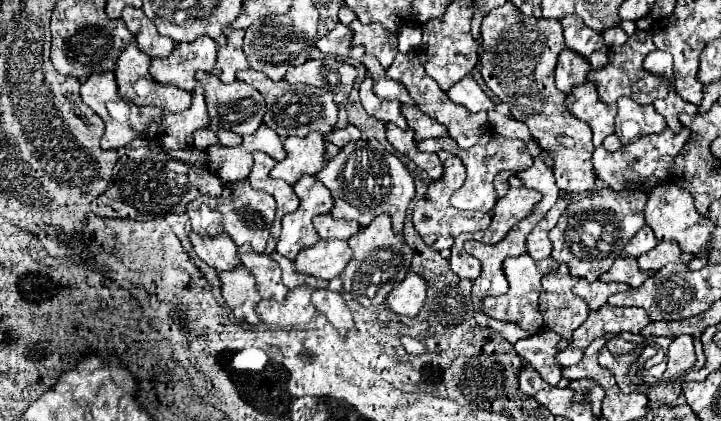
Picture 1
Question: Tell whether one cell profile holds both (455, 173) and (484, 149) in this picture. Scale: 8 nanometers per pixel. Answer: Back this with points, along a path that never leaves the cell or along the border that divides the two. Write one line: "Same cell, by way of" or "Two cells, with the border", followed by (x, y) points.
Two cells, with the border (438, 154), (441, 150), (449, 151), (457, 155), (466, 168), (467, 179), (464, 186), (452, 195), (451, 204), (461, 210), (488, 214)

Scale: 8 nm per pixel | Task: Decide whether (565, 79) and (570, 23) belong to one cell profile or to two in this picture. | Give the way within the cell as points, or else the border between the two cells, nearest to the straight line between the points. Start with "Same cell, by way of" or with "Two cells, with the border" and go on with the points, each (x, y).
Two cells, with the border (565, 48), (569, 48), (569, 50), (572, 50), (577, 54), (583, 55), (590, 62), (591, 70)

